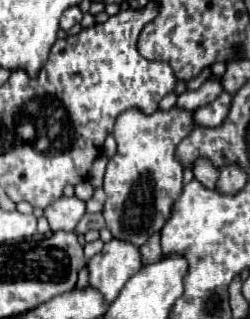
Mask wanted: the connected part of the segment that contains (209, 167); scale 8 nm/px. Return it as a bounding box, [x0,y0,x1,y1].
[192,157,220,187]

